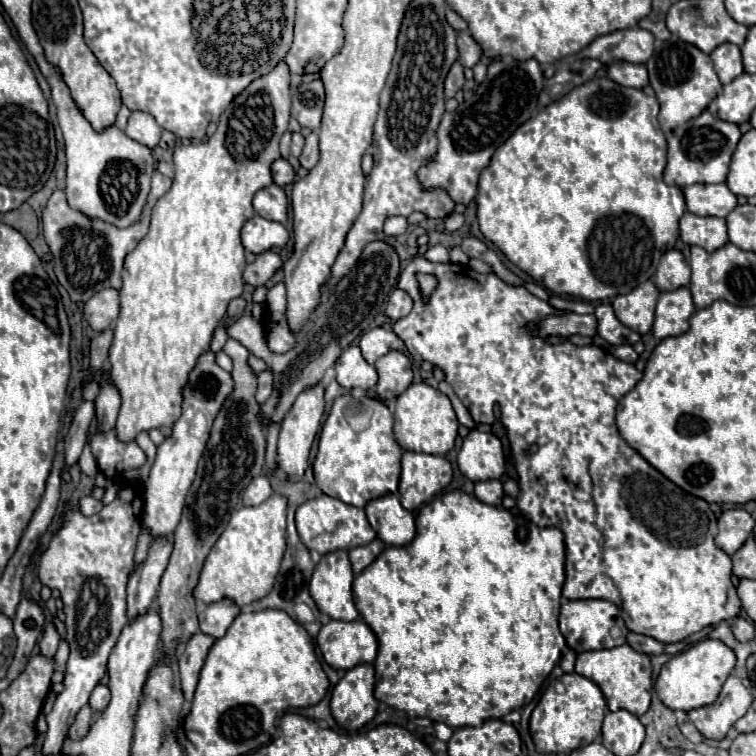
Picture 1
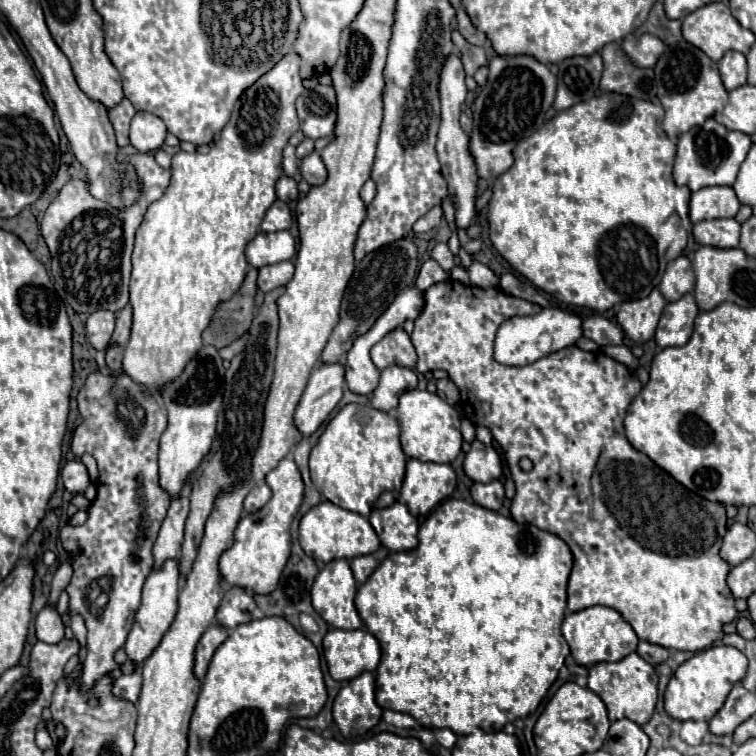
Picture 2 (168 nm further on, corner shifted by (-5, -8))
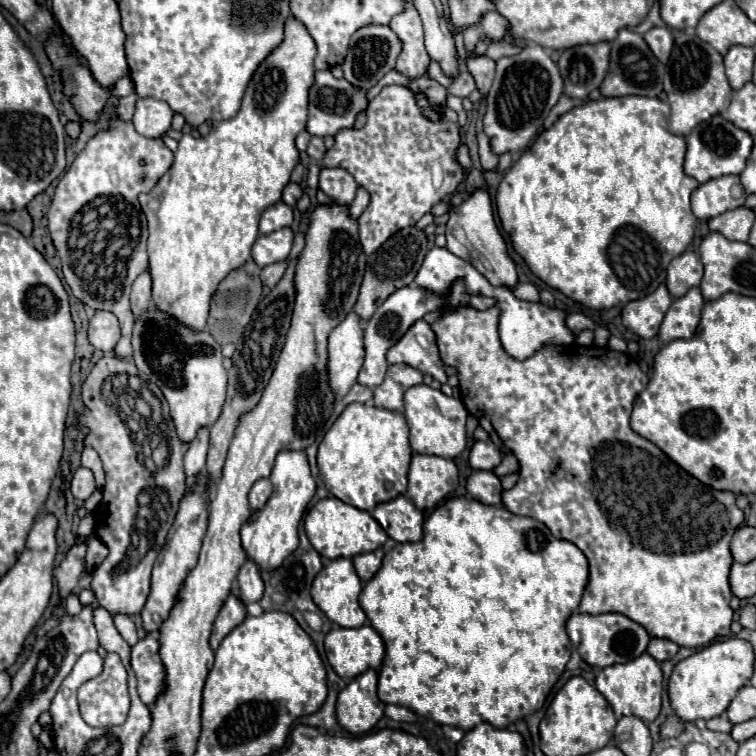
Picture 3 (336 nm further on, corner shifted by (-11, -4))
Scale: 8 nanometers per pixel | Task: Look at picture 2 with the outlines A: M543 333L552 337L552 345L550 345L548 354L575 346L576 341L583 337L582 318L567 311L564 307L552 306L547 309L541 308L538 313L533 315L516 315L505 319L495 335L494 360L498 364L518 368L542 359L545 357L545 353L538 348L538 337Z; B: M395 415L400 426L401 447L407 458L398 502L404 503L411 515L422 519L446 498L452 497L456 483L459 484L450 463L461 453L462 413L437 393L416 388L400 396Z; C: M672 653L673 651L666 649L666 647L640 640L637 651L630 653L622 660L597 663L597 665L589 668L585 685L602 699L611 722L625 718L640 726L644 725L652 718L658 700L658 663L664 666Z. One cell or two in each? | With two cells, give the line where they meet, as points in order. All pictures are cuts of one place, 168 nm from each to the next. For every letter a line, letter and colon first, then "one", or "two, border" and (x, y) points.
A: one
B: two, border (407, 458), (446, 462), (449, 464)
C: two, border (635, 652), (646, 661), (656, 668)

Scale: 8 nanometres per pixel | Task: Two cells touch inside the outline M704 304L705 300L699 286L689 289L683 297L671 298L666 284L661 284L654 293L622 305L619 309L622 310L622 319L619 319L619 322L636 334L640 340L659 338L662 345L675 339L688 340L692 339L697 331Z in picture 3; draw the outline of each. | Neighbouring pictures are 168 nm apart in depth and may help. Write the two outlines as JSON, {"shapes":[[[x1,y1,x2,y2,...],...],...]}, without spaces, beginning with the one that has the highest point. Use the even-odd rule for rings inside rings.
{"shapes":[[[661,284,654,293,622,305,619,309,622,310,622,319,619,322,640,340,652,340,657,338,664,314,668,312,672,301,666,284]],[[699,286,689,289,683,297,673,298,657,335,661,344,668,344,675,339,692,339,697,331,704,304]]]}

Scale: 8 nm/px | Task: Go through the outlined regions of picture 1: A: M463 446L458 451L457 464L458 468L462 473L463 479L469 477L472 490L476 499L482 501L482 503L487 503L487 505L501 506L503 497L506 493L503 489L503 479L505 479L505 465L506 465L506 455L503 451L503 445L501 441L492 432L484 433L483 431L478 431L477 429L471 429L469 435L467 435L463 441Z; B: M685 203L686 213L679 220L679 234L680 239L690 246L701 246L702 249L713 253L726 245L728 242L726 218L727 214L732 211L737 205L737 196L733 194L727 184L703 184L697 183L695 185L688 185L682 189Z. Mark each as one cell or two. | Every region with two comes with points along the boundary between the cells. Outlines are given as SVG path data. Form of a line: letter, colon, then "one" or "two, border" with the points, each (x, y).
A: two, border (502, 480), (492, 478), (472, 484)
B: two, border (686, 211), (689, 210), (701, 216), (709, 215), (725, 218)

